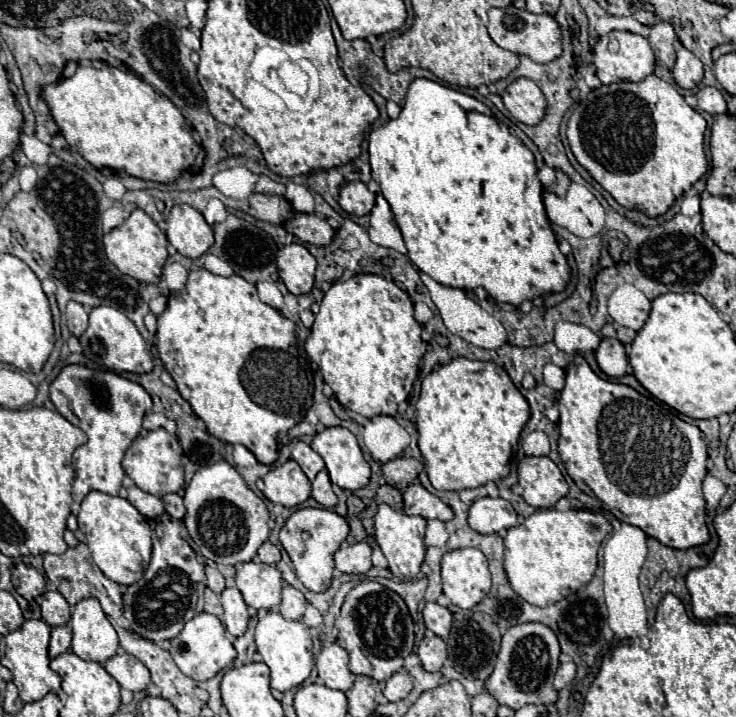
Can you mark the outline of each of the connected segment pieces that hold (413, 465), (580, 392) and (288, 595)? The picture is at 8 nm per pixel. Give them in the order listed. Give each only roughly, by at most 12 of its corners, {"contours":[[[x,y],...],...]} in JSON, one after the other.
{"contours":[[[394,458],[382,466],[386,482],[404,492],[418,478],[422,462]],[[596,376],[560,392],[558,452],[620,522],[706,544],[708,440]],[[292,586],[282,588],[280,614],[286,620],[300,620],[306,598]]]}

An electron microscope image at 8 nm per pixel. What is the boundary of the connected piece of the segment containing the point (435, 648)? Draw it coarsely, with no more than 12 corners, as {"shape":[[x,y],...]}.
{"shape":[[426,630],[416,654],[426,672],[438,672],[446,644]]}

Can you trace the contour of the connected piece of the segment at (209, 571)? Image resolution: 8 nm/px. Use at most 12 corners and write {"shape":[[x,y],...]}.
{"shape":[[206,566],[208,588],[220,594],[224,586],[224,576],[218,568]]}

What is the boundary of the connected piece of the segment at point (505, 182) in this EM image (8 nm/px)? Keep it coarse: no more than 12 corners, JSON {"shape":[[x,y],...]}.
{"shape":[[416,78],[370,132],[408,258],[520,306],[570,266],[534,156]]}

